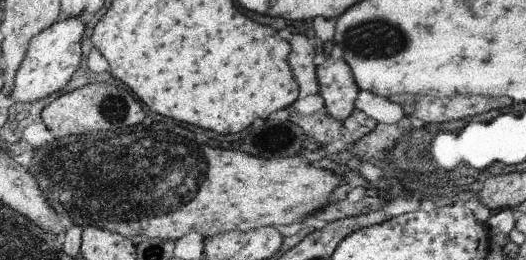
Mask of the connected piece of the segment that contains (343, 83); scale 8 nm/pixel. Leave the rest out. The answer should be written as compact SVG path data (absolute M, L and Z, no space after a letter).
M326 57L316 67L316 77L328 115L332 115L336 121L350 117L350 113L356 109L354 103L360 93L350 65L342 57Z

